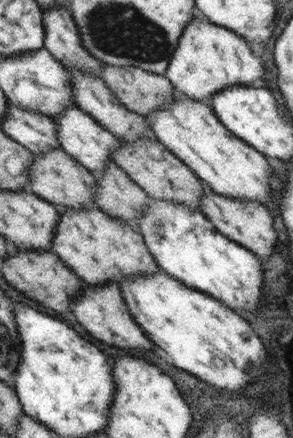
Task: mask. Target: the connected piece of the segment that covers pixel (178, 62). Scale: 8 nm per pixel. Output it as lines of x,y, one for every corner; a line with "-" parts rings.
194,20
184,29
171,61
163,74
175,86
175,92
208,103
217,92
232,85
251,85
265,73
261,59
251,53
245,38
215,22

